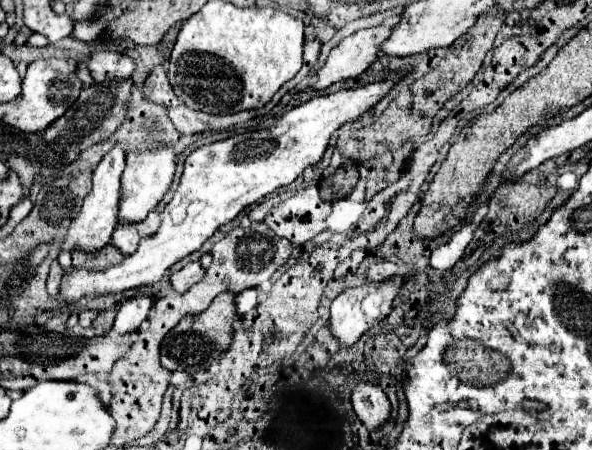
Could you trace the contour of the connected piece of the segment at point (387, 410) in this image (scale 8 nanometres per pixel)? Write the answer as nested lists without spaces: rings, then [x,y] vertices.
[[[359,381],[353,387],[351,403],[353,403],[357,417],[363,421],[363,425],[369,431],[381,427],[391,415],[391,403],[389,403],[387,395],[381,391],[381,387],[377,387],[373,383]]]

